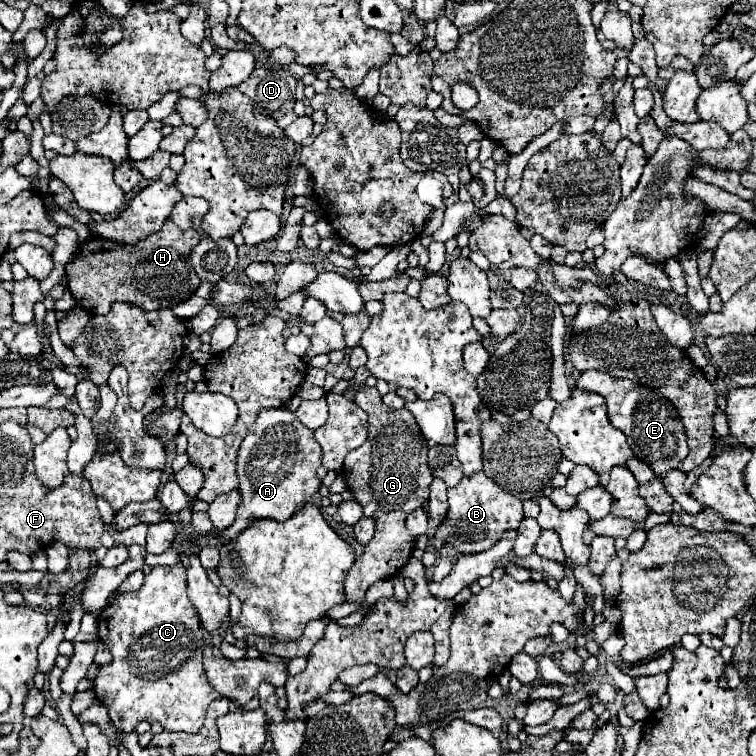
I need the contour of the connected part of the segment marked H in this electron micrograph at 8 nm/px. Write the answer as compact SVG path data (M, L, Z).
M171 220L165 222L165 228L157 232L157 236L149 236L149 240L141 240L141 244L135 246L93 236L67 264L69 292L77 306L93 314L107 314L109 306L117 300L129 300L147 312L185 302L201 284L189 264L189 252L199 240L197 230L181 230Z

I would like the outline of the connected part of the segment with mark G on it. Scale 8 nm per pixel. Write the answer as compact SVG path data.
M377 388L359 390L355 394L355 402L369 414L369 436L363 446L359 446L357 450L347 454L345 464L343 464L343 476L345 476L349 490L353 492L353 498L363 506L363 516L369 516L375 520L375 536L371 538L371 542L365 546L363 554L353 562L353 568L345 576L345 600L347 602L363 602L365 592L371 584L395 576L401 570L401 566L407 564L407 560L411 558L411 550L415 548L415 538L405 528L405 520L407 520L409 512L413 512L415 508L421 508L427 502L429 486L433 482L433 472L427 464L429 446L427 446L421 430L417 428L413 414L409 414L407 408L401 408L401 410L385 408Z

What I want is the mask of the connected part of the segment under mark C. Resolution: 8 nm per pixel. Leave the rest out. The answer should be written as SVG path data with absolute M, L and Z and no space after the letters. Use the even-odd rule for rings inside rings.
M181 562L173 566L155 566L137 592L127 592L101 610L99 638L109 646L113 662L101 666L95 680L95 696L109 708L109 718L121 732L133 732L141 720L151 724L159 722L169 732L199 732L205 722L207 706L221 698L209 684L201 666L203 628L199 626L199 616L187 596L185 584L187 576Z

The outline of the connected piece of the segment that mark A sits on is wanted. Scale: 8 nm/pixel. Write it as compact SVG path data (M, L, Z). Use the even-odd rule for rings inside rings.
M267 408L263 410L255 424L249 426L239 454L237 454L237 478L241 502L237 508L235 522L223 532L213 532L221 536L223 542L235 540L239 532L255 520L269 518L285 522L295 514L295 510L307 502L321 486L317 478L317 466L321 464L321 446L313 438L313 430L305 428L293 412L287 408Z

